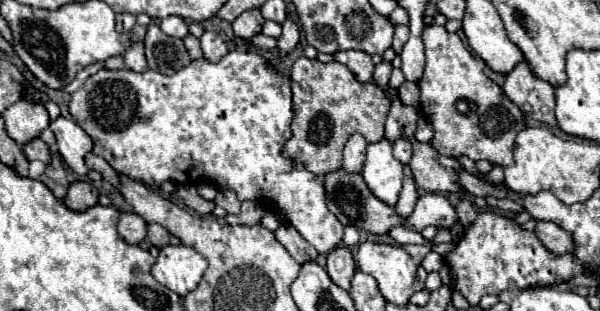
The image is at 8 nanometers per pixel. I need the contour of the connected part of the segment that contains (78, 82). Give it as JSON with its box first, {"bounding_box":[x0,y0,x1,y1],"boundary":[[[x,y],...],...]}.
{"bounding_box":[64,63,104,93],"boundary":[[[94,63],[94,65],[90,65],[90,67],[86,67],[84,71],[80,71],[80,73],[76,75],[76,79],[74,79],[68,87],[64,87],[64,91],[66,91],[66,93],[74,93],[74,91],[78,91],[78,89],[86,83],[86,79],[88,79],[90,75],[94,75],[96,71],[100,71],[102,67],[104,67],[102,63]]]}

